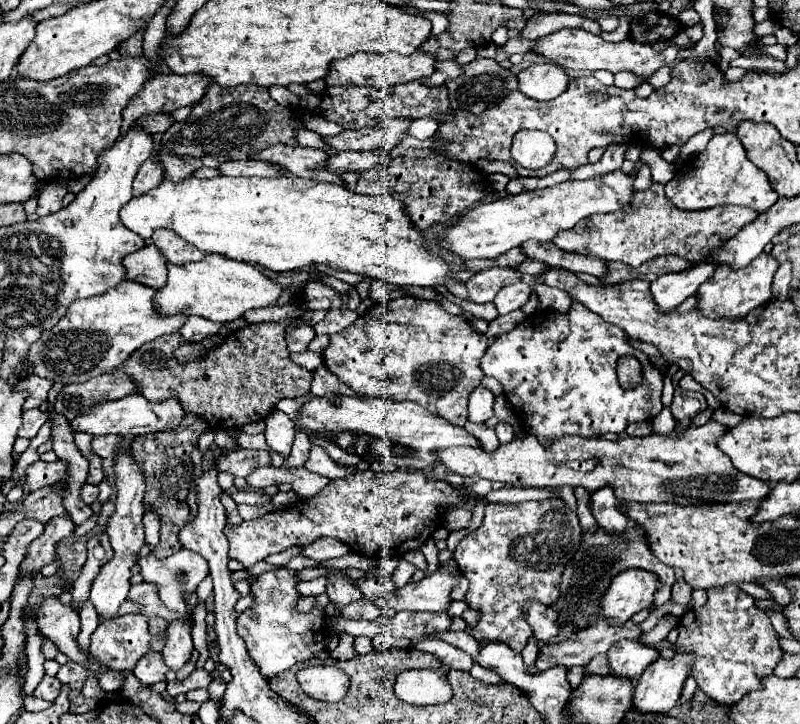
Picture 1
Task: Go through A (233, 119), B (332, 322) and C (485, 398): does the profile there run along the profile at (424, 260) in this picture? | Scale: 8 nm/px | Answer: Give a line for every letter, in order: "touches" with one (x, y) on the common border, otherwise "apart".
A: touches (179, 180)
B: apart
C: apart

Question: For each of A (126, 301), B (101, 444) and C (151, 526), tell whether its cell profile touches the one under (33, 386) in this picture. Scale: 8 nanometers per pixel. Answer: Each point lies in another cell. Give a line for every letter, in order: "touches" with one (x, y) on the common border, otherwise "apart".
A: touches (39, 377)
B: apart
C: apart

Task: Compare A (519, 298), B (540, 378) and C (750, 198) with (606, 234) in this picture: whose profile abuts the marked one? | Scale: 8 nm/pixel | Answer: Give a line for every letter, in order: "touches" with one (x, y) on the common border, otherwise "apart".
A: apart
B: apart
C: touches (708, 207)

